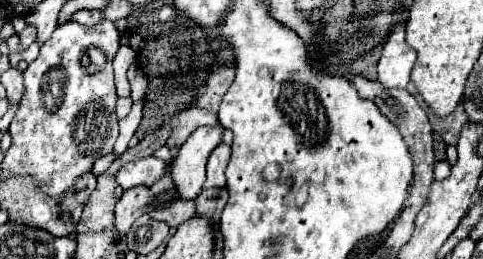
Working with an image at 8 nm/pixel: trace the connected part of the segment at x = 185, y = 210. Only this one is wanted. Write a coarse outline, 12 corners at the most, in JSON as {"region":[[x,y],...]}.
{"region":[[169,170],[153,186],[125,190],[115,206],[121,234],[143,214],[175,228],[195,216]]}

